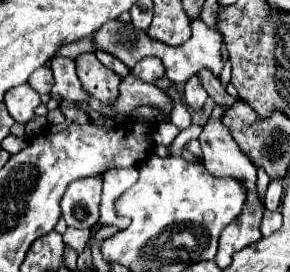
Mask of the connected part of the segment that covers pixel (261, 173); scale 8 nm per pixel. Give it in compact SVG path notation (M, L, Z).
M258 168L256 186L258 189L258 195L260 199L262 199L262 203L264 203L264 197L269 183L270 178L268 177L267 173L262 168Z

